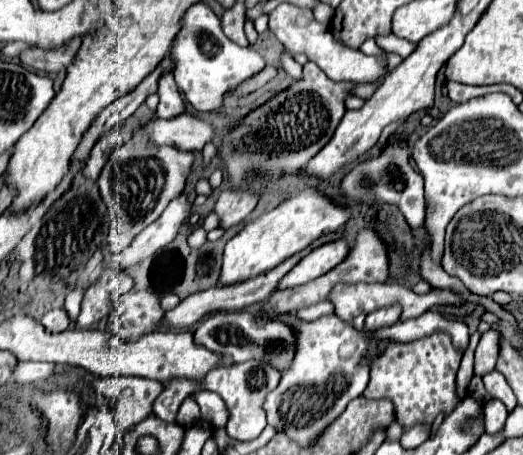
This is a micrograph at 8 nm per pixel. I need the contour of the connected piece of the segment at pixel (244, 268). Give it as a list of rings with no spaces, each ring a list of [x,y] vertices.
[[[306,189],[298,193],[296,197],[280,203],[276,209],[250,221],[238,235],[234,235],[226,243],[218,285],[242,283],[246,279],[270,271],[272,267],[280,265],[288,257],[308,249],[316,239],[332,231],[338,231],[348,221],[348,217],[350,217],[348,209],[336,207],[332,201],[328,201],[324,195],[320,195],[314,189]]]

